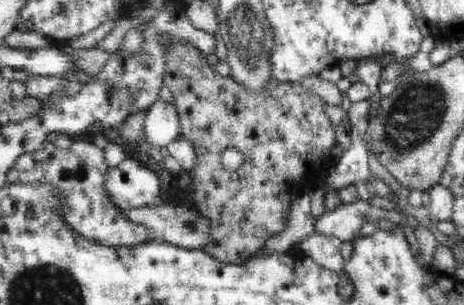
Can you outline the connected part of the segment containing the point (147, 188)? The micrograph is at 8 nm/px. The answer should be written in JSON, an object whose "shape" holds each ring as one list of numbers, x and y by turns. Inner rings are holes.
{"shape":[[126,157,103,179,111,203,124,210,161,203,159,173,137,159]]}

